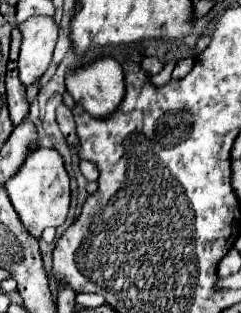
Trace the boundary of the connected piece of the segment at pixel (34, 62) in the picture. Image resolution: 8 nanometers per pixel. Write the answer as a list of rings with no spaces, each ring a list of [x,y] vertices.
[[[34,16],[18,24],[18,30],[22,34],[18,58],[20,82],[24,88],[30,88],[42,78],[52,60],[52,52],[58,38],[58,26],[54,24],[52,18]]]

